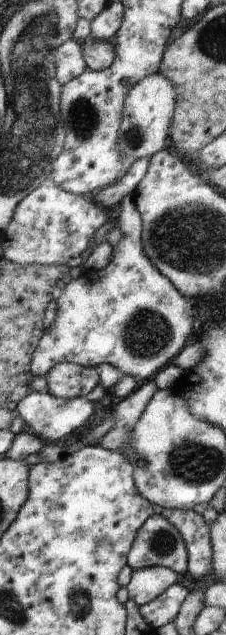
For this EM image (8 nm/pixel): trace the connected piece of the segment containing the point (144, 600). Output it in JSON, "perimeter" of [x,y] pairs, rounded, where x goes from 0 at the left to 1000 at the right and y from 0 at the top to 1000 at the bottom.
{"perimeter":[[[717,891],[593,898],[558,924],[571,943],[606,954],[664,950],[708,940],[743,923],[779,920],[779,907],[779,901]]]}

